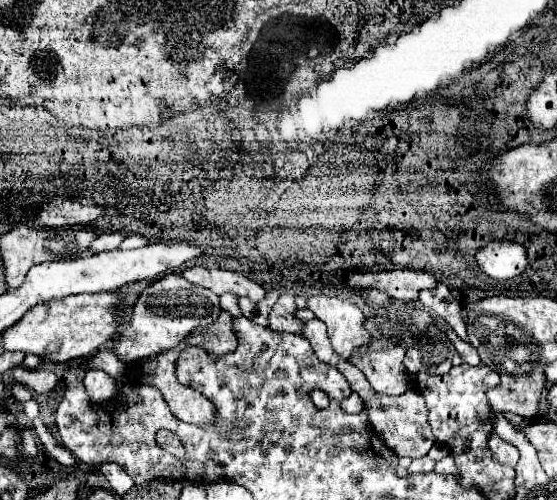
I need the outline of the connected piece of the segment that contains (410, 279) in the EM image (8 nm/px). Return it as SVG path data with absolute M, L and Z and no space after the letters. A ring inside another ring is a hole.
M388 270L388 272L352 272L346 280L350 290L380 290L390 298L412 302L418 298L418 290L434 288L432 274L422 270Z

